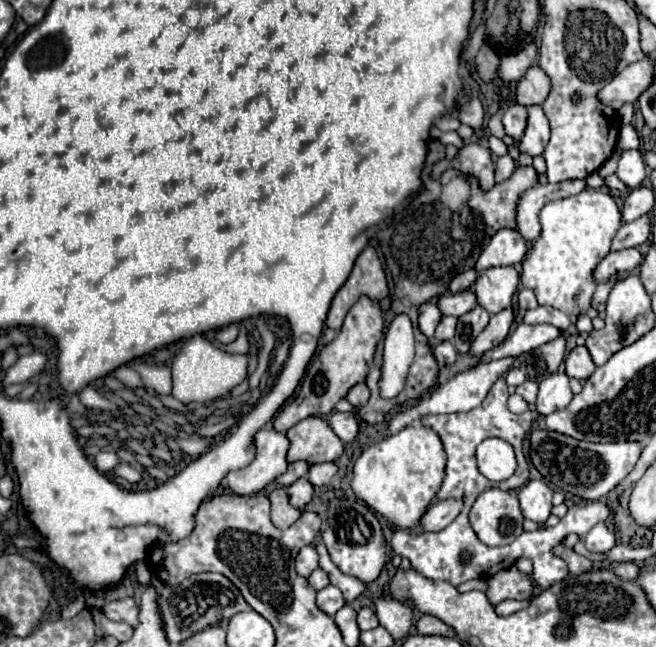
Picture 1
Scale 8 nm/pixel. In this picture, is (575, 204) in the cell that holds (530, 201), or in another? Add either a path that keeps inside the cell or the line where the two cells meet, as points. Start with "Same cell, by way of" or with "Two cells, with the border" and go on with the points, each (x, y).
Two cells, with the border (542, 230), (539, 214), (544, 205), (552, 201), (565, 199), (570, 197), (570, 195), (577, 195), (584, 191), (584, 189), (587, 189), (587, 187)

